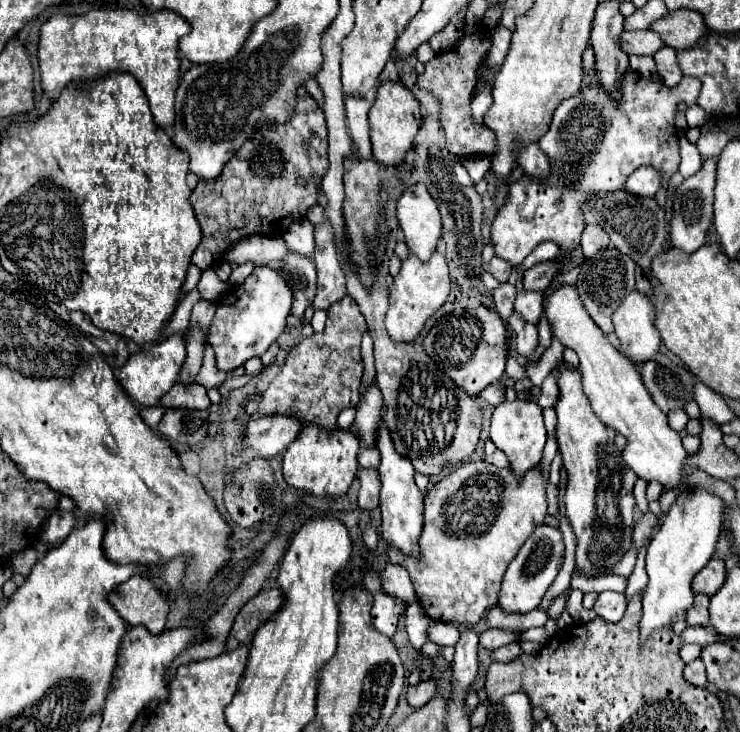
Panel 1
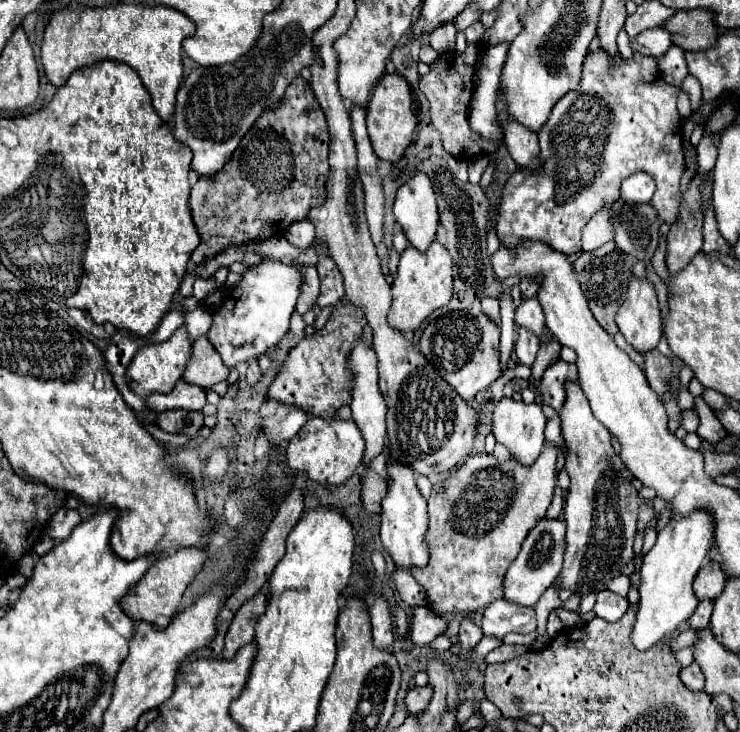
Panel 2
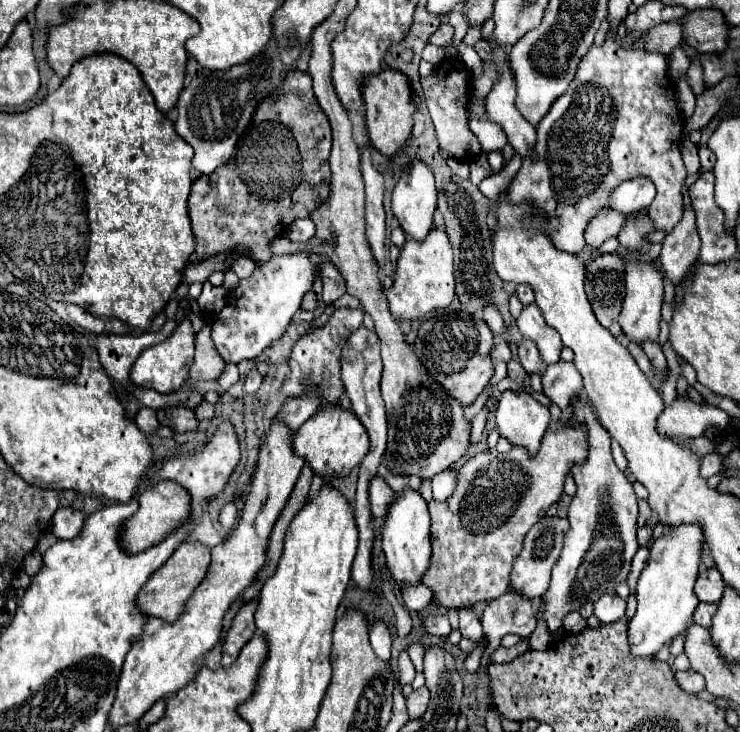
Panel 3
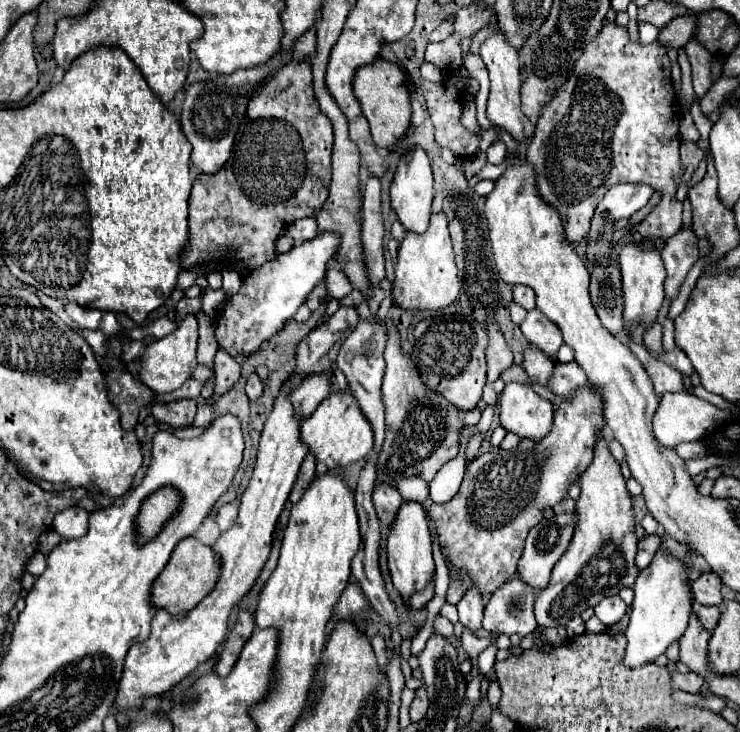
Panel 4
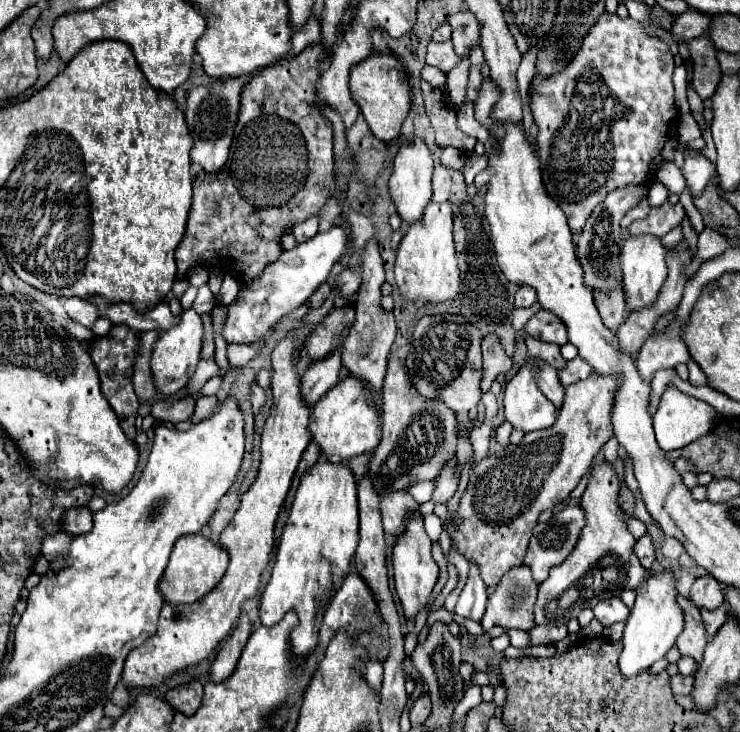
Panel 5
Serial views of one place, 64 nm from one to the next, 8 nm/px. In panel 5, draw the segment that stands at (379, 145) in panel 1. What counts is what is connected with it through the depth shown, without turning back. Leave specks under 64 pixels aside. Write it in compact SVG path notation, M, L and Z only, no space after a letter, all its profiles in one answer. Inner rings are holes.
M372 54L364 62L356 64L350 72L350 90L352 98L360 106L372 134L382 142L392 142L410 112L410 88L408 88L408 74L406 68L394 58L386 54Z

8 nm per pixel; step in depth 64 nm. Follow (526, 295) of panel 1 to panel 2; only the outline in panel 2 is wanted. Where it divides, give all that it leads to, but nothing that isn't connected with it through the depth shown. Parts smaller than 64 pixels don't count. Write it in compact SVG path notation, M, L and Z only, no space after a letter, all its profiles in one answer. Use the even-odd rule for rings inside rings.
M536 296L522 298L520 306L516 308L516 324L532 330L538 338L542 338L542 330L546 324L544 324L544 312L542 312Z

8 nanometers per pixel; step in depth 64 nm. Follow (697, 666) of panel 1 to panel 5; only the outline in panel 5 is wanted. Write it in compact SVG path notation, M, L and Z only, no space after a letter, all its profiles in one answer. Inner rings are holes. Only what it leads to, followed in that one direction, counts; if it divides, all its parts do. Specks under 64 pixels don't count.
M670 676L670 684L672 684L672 692L674 694L690 694L694 688L694 676Z

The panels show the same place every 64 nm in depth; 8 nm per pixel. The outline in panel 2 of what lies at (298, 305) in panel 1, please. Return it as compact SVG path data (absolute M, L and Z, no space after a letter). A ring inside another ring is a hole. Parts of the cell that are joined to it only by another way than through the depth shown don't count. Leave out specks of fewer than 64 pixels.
M300 266L300 270L304 276L304 284L302 284L302 292L296 302L296 312L304 314L304 312L312 310L312 306L318 298L318 292L320 292L320 282L318 282L318 272L314 266Z

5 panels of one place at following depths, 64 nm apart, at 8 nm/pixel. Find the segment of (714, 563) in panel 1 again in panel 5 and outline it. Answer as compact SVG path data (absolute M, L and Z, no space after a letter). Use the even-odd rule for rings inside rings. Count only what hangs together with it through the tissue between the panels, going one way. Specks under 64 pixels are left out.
M710 574L696 578L696 582L692 584L692 590L690 590L690 602L698 608L708 608L708 610L722 606L724 594L722 594L720 582Z

